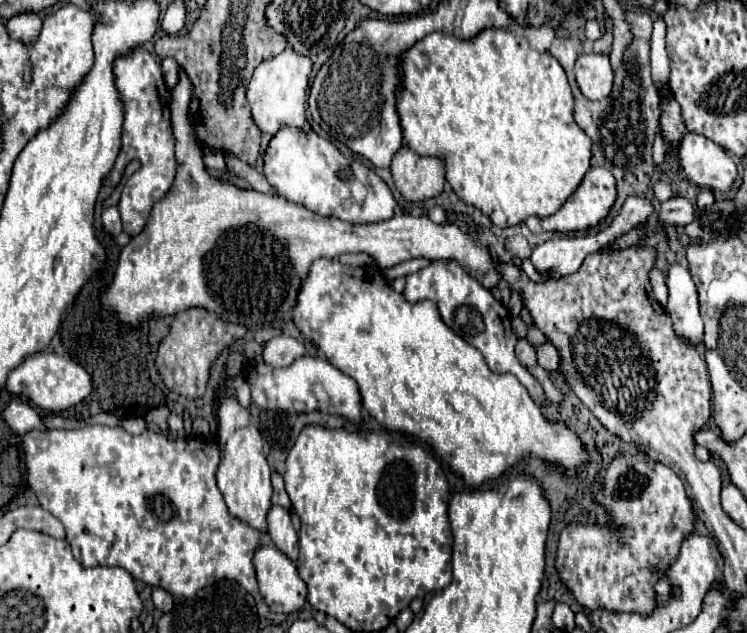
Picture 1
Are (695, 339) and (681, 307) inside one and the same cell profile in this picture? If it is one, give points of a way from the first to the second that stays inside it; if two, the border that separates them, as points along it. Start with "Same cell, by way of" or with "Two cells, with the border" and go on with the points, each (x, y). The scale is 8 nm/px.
Same cell, by way of (689, 323)

